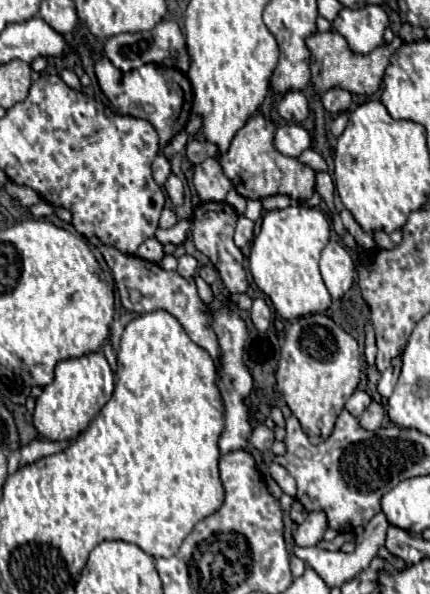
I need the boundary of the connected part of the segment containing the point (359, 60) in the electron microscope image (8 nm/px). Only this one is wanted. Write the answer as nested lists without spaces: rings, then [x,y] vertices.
[[[329,30],[329,32],[316,32],[307,37],[306,45],[311,52],[310,57],[310,72],[311,72],[311,84],[316,92],[321,96],[327,90],[331,88],[339,87],[343,90],[349,90],[351,94],[375,94],[381,86],[381,80],[383,80],[383,72],[389,64],[389,58],[391,54],[399,48],[399,40],[395,38],[393,42],[389,44],[381,44],[377,46],[373,52],[369,54],[355,54],[347,40],[336,32],[335,30]]]

